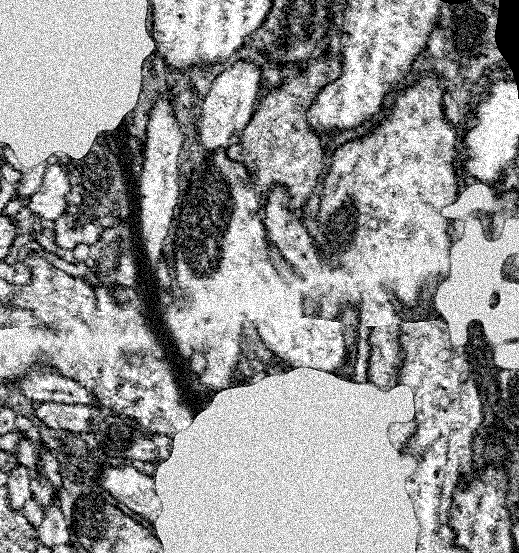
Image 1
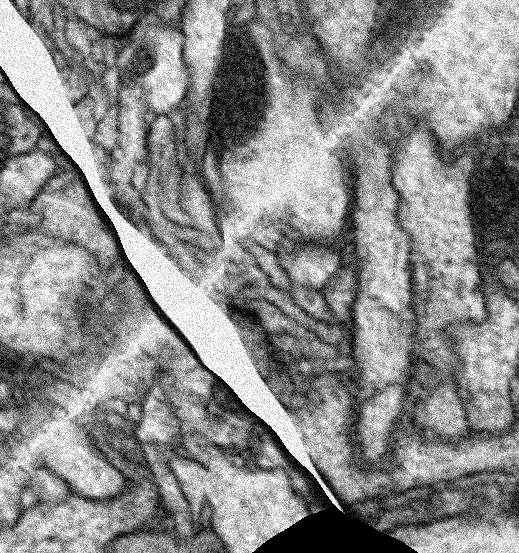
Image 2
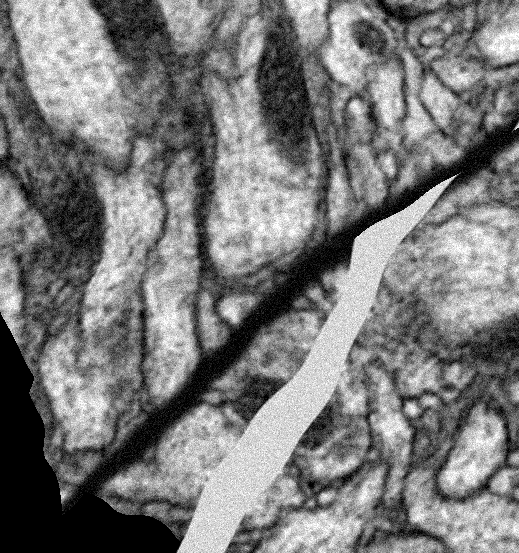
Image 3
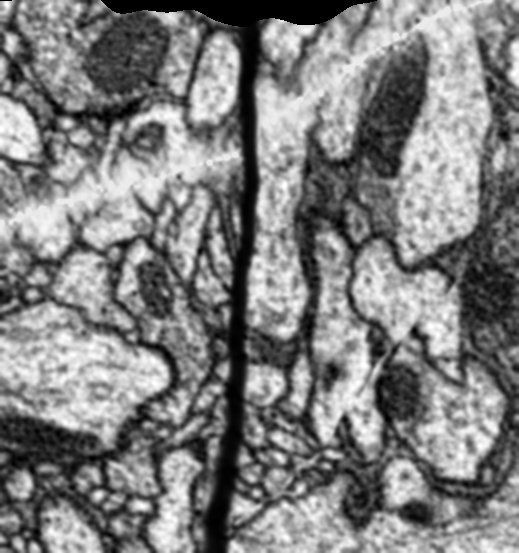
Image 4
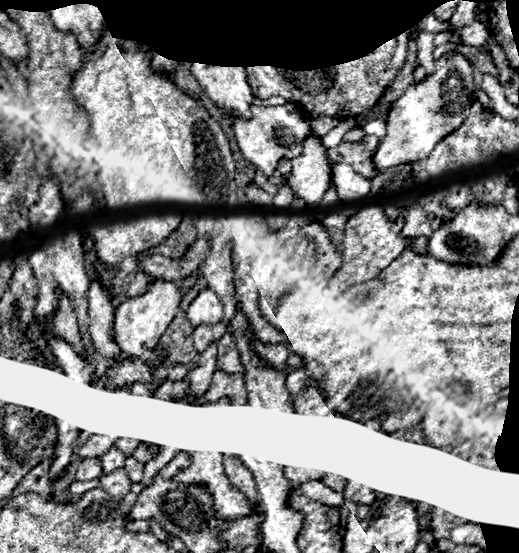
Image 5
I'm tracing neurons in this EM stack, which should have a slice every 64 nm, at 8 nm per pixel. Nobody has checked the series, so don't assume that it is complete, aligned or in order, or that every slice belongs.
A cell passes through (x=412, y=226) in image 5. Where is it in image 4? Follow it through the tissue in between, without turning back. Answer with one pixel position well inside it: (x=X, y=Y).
(x=39, y=278)

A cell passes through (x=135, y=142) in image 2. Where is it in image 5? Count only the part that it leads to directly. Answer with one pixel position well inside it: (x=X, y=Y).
(x=310, y=175)

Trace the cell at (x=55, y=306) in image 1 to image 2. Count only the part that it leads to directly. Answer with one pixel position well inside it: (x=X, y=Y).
(x=69, y=216)

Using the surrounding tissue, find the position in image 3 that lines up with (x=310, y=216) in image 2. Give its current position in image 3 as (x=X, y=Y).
(x=246, y=266)

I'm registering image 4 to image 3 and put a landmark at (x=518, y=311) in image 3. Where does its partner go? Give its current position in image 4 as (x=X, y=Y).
(x=15, y=413)

